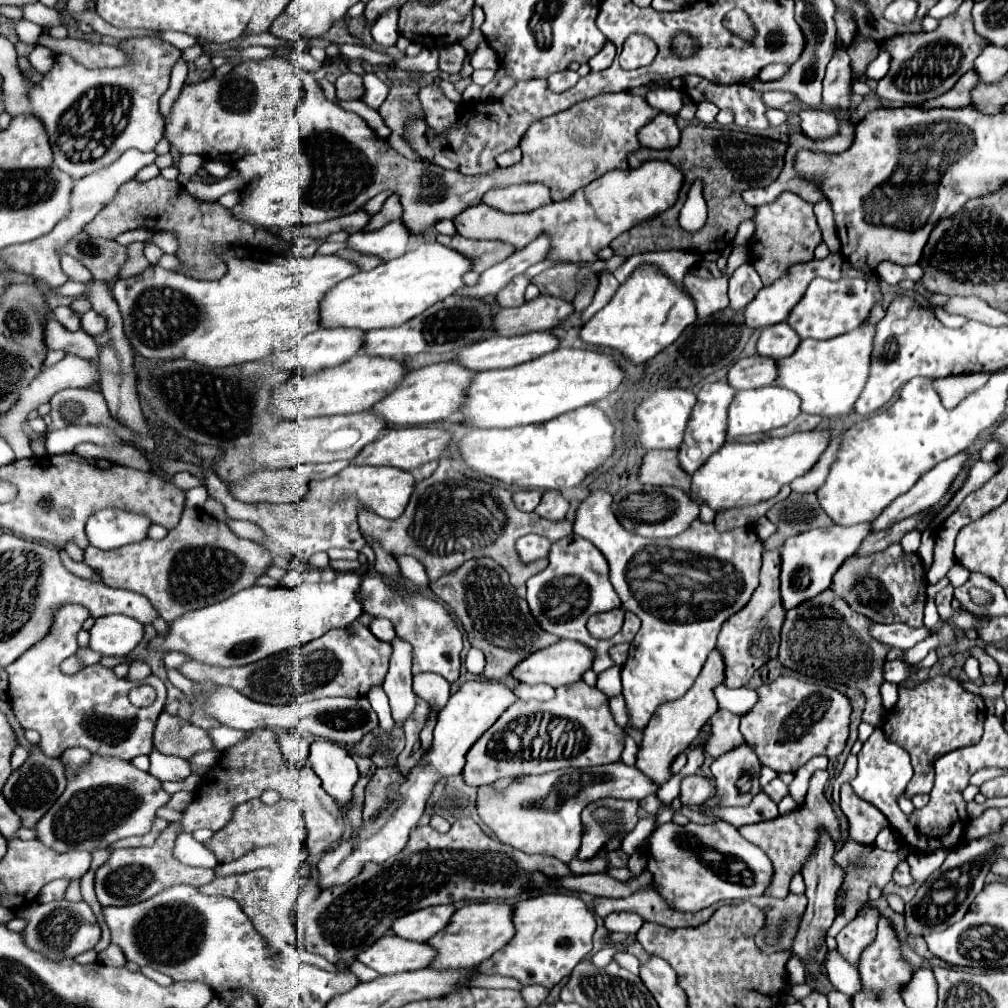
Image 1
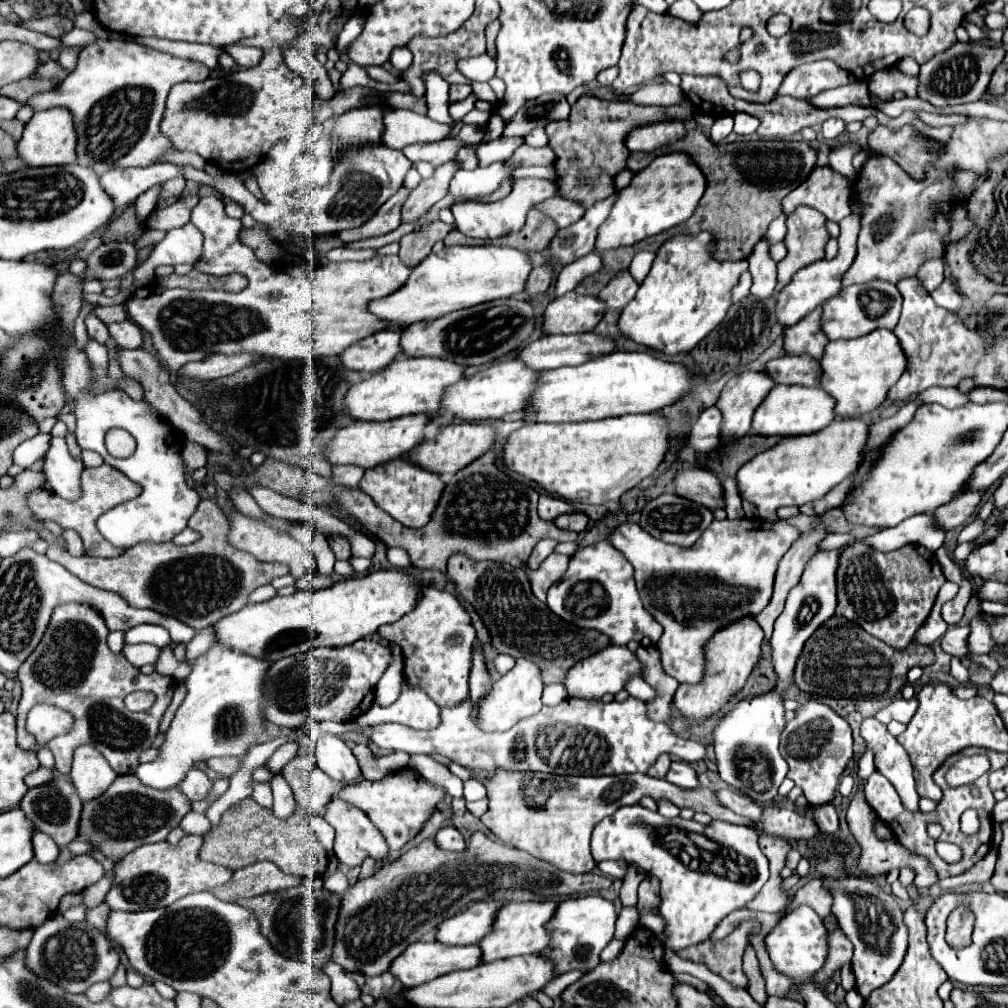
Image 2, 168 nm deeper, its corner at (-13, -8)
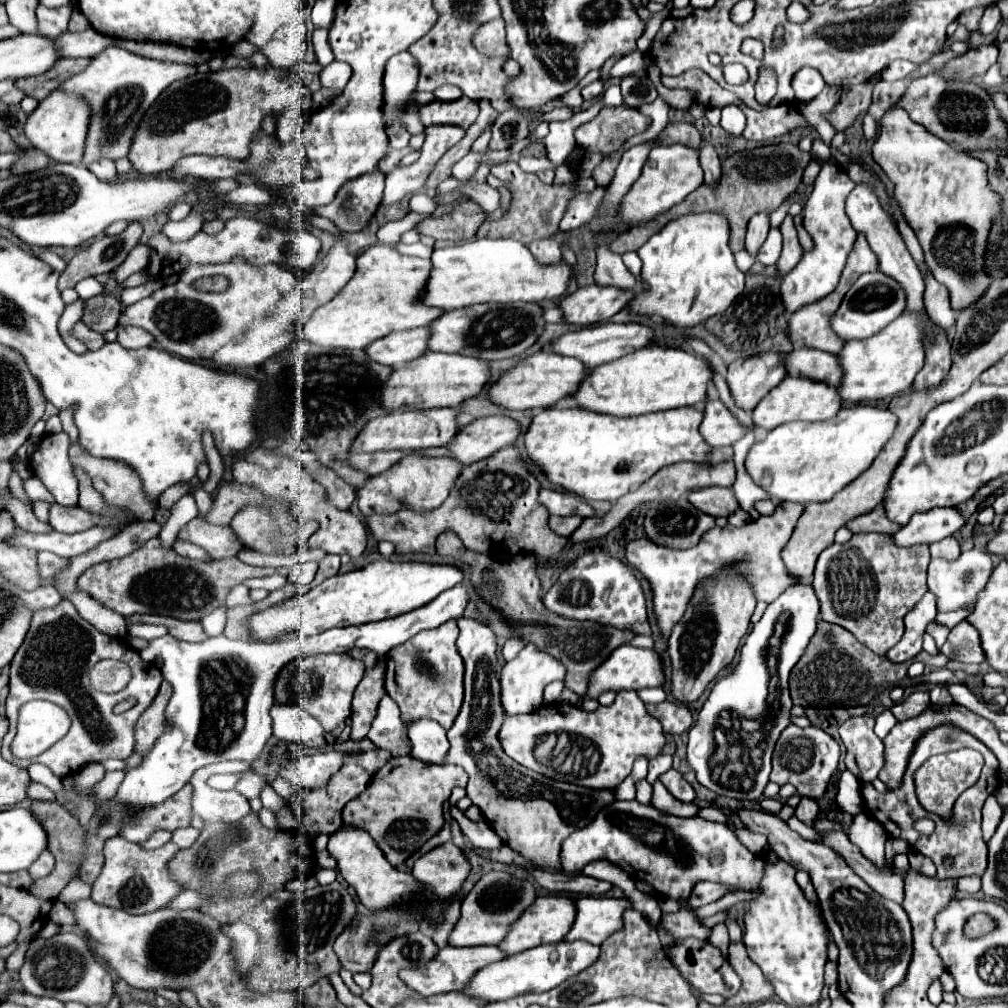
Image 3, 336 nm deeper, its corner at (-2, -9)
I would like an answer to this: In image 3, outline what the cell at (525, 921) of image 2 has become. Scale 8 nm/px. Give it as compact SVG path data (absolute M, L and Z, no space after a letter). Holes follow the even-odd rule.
M558 894L538 896L534 906L530 906L530 910L526 910L526 914L518 918L518 922L510 928L508 938L502 944L498 944L498 948L502 948L502 952L506 954L518 954L522 950L528 950L546 942L558 942L570 932L574 918L576 918L576 904L572 896L558 896Z

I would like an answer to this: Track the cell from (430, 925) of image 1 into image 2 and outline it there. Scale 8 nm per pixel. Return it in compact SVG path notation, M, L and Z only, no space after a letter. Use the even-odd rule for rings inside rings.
M487 899L469 905L463 913L445 919L435 933L435 939L445 945L475 945L493 929L493 917L501 907L499 901Z

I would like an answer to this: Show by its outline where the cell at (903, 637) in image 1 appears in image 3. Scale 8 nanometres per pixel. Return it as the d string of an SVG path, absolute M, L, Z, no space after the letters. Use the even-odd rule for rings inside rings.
M962 620L958 626L954 626L948 634L946 644L942 646L942 654L946 654L950 660L958 660L964 664L982 664L986 662L986 654L980 644L978 630Z

